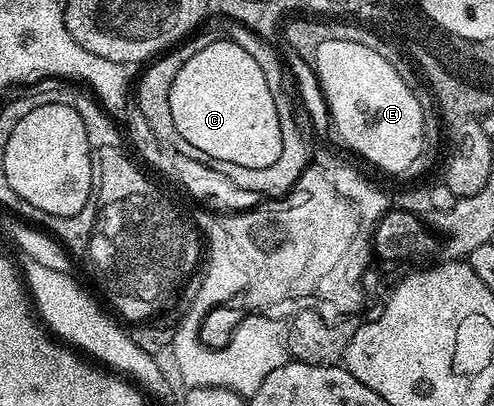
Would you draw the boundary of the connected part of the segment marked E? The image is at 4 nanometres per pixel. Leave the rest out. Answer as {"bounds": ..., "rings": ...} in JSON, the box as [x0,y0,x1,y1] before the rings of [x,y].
{"bounds":[314,42,426,169],"rings":[[[322,42],[318,46],[314,67],[316,76],[320,80],[321,90],[324,91],[325,102],[328,105],[328,111],[331,113],[335,124],[334,132],[338,137],[345,140],[347,147],[360,148],[364,156],[369,156],[371,160],[376,160],[373,169],[380,166],[383,168],[405,168],[408,160],[416,157],[416,152],[426,142],[424,136],[424,112],[425,105],[415,92],[395,74],[386,73],[385,53],[369,50],[367,46],[362,46],[358,42]]]}

